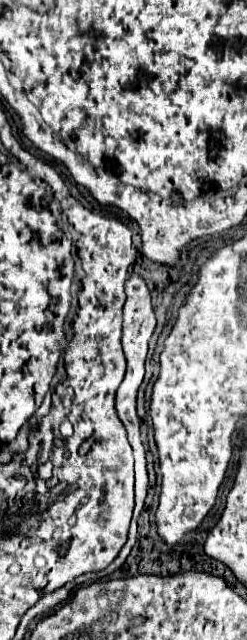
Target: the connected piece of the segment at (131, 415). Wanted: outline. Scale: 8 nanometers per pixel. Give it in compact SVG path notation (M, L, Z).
M137 274L129 276L129 280L125 282L125 294L127 294L127 300L123 306L123 352L127 358L127 372L125 372L125 378L115 394L115 408L117 408L117 414L127 430L127 438L129 438L129 444L135 454L135 512L137 512L137 496L147 496L147 468L145 468L145 448L139 438L139 416L135 412L135 400L137 400L137 390L145 376L147 344L155 330L155 314L151 308L151 294L149 294L145 282Z

